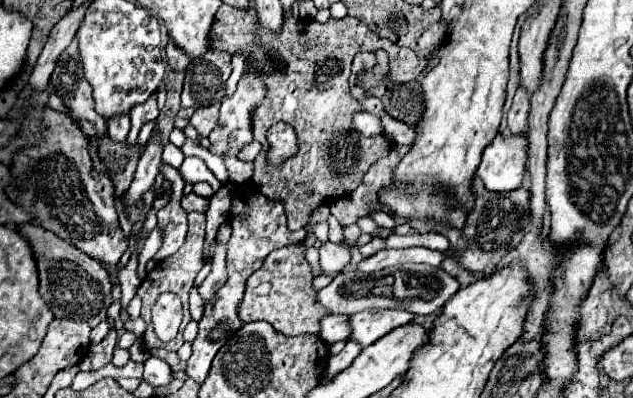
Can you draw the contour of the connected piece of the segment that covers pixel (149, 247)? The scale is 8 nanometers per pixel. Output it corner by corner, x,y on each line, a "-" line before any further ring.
154,229
154,231
150,231
148,237
144,241
144,247
142,252
138,258
138,266
137,266
137,274
144,275
147,273
146,264
149,260
151,260
158,249
160,249
162,245
162,237
160,237
160,231
158,229

